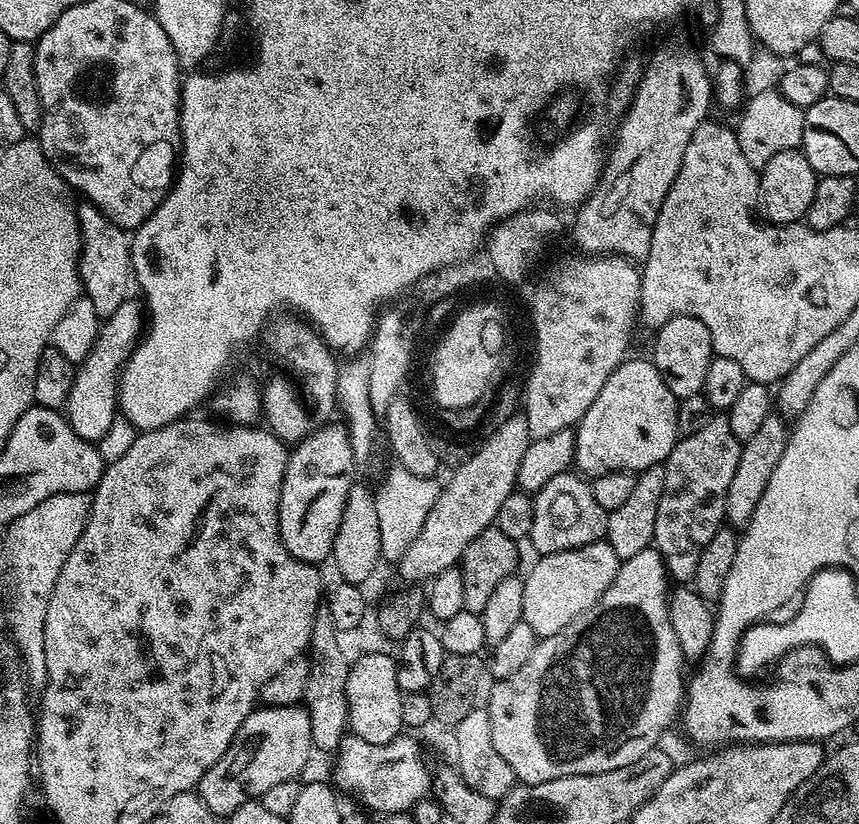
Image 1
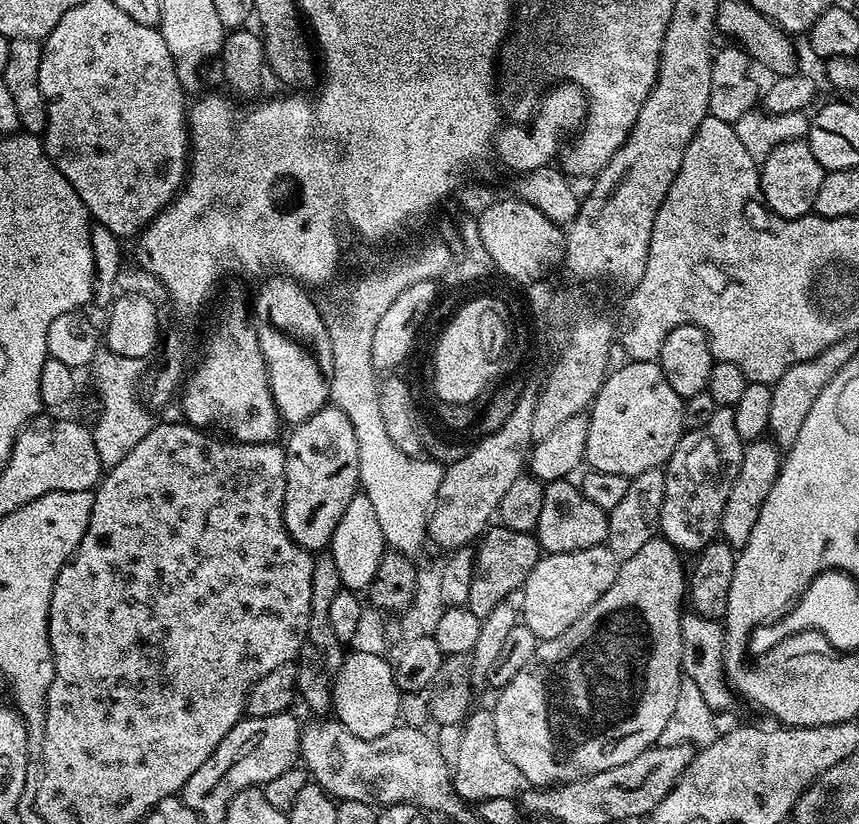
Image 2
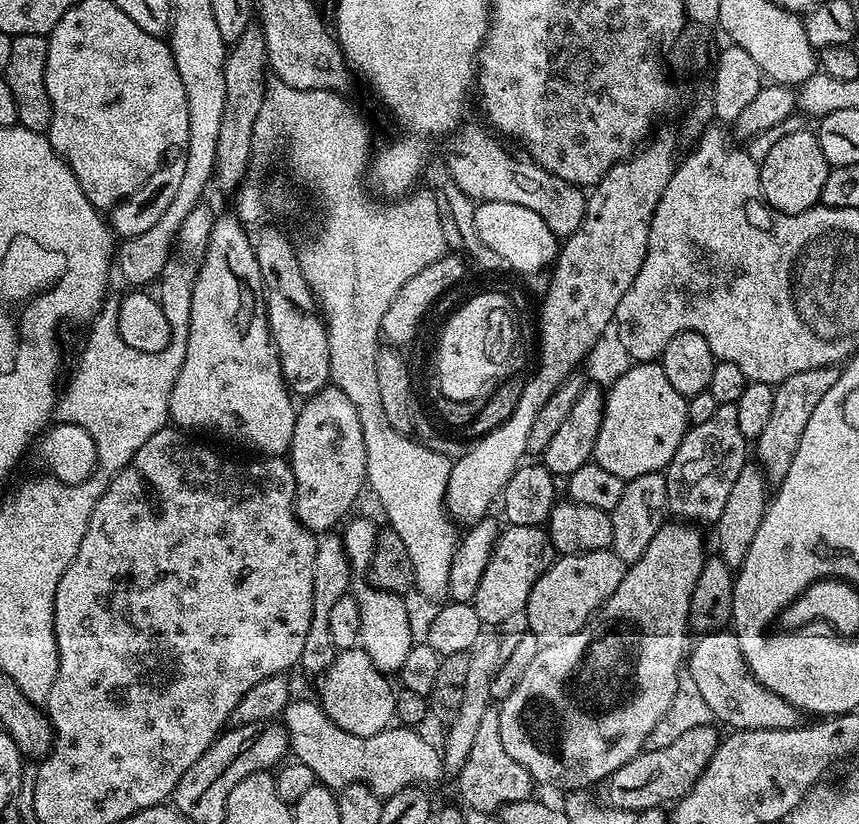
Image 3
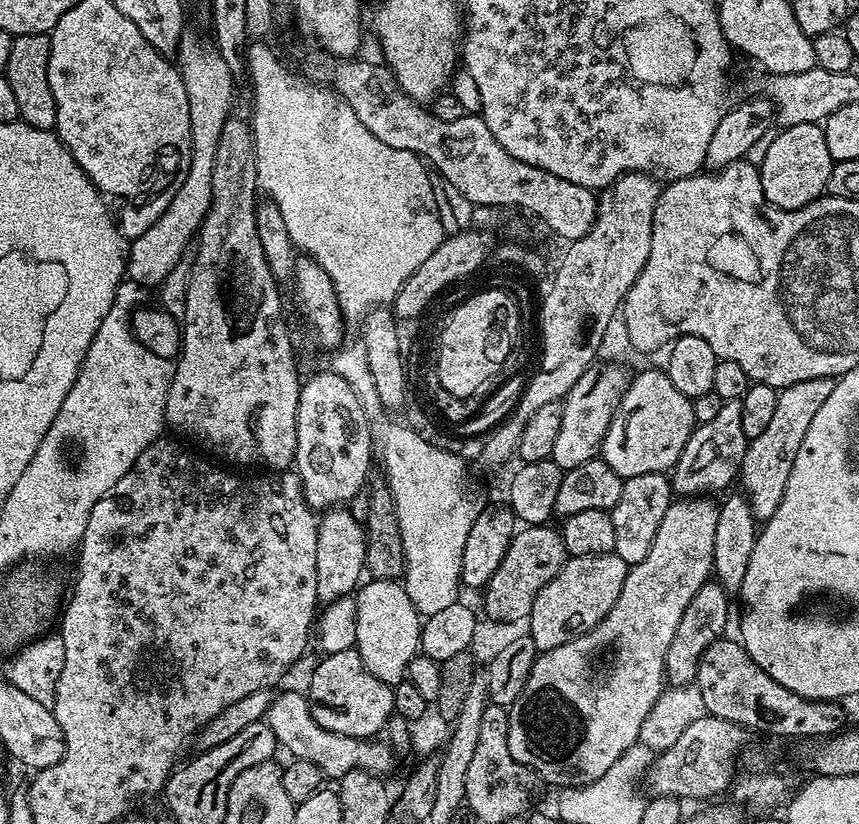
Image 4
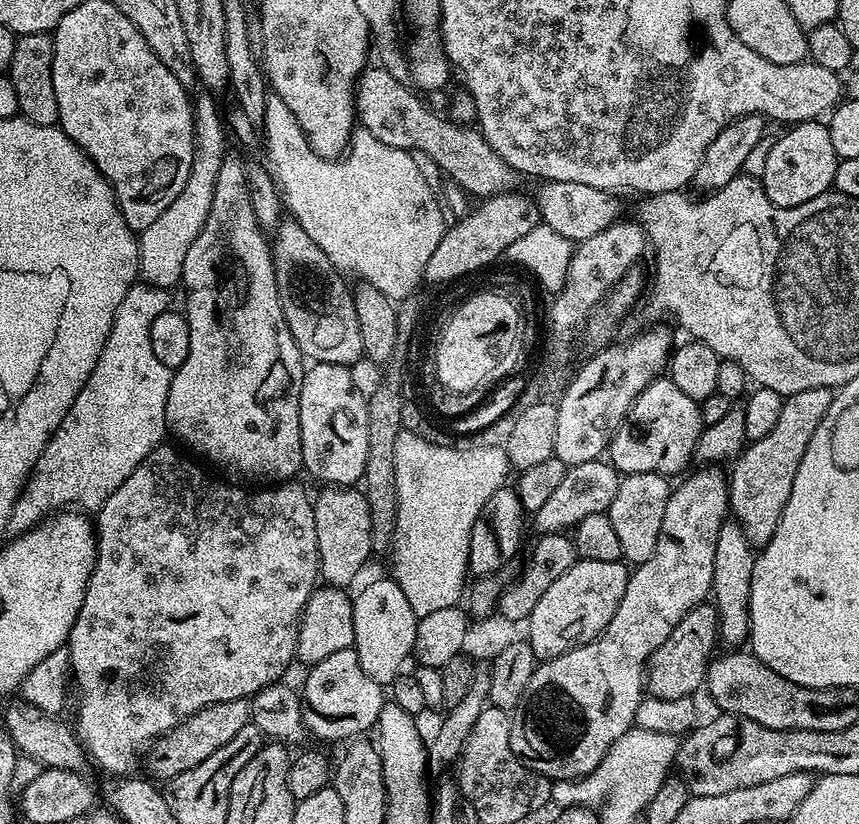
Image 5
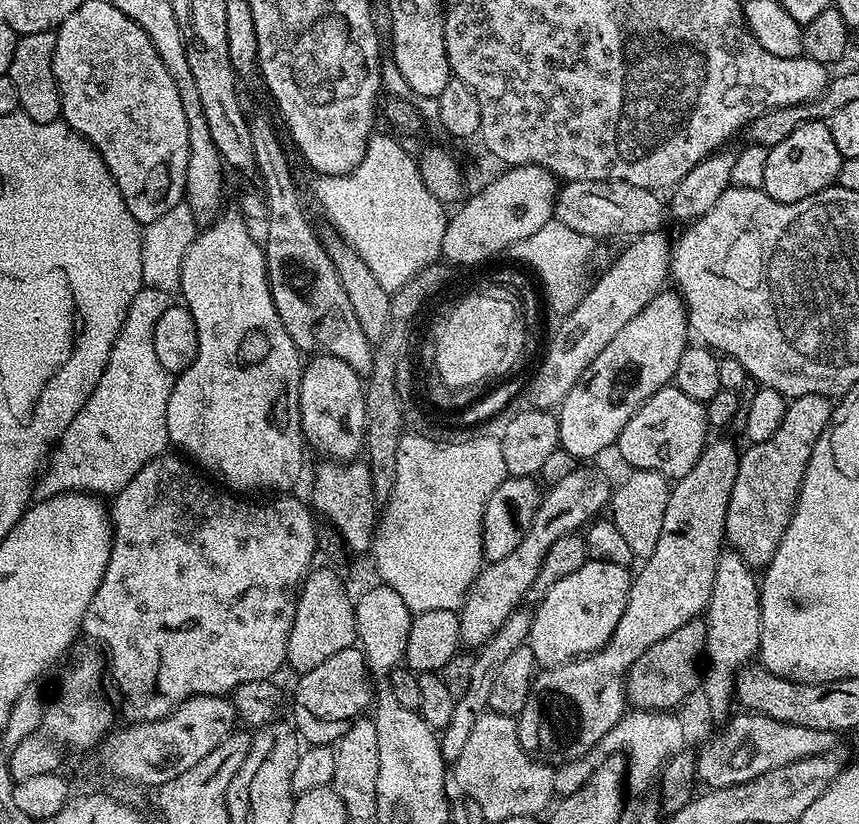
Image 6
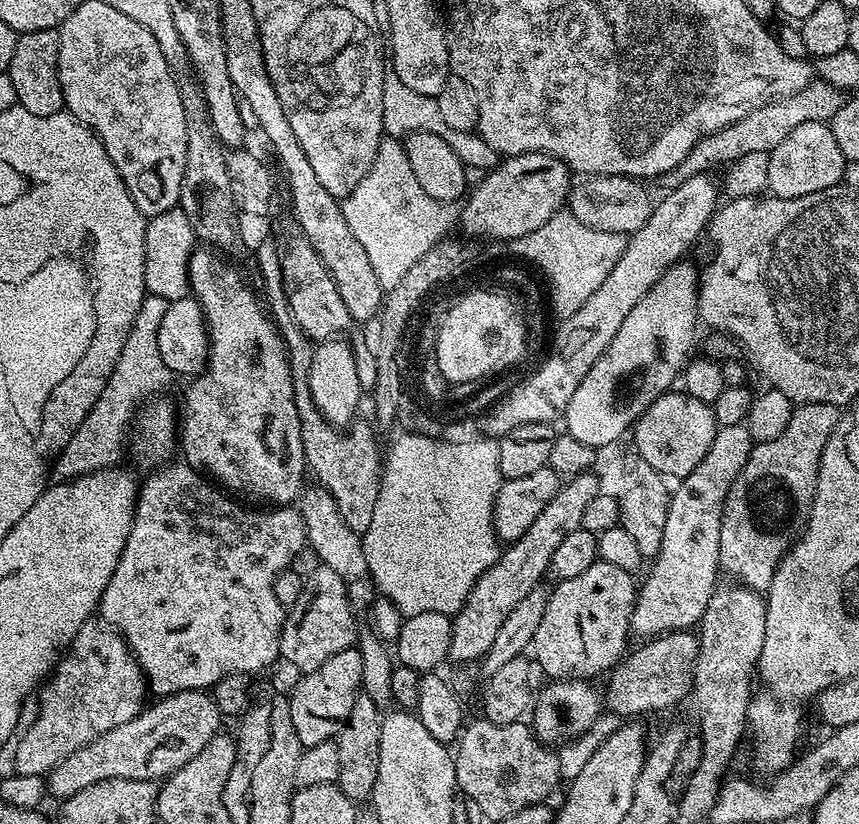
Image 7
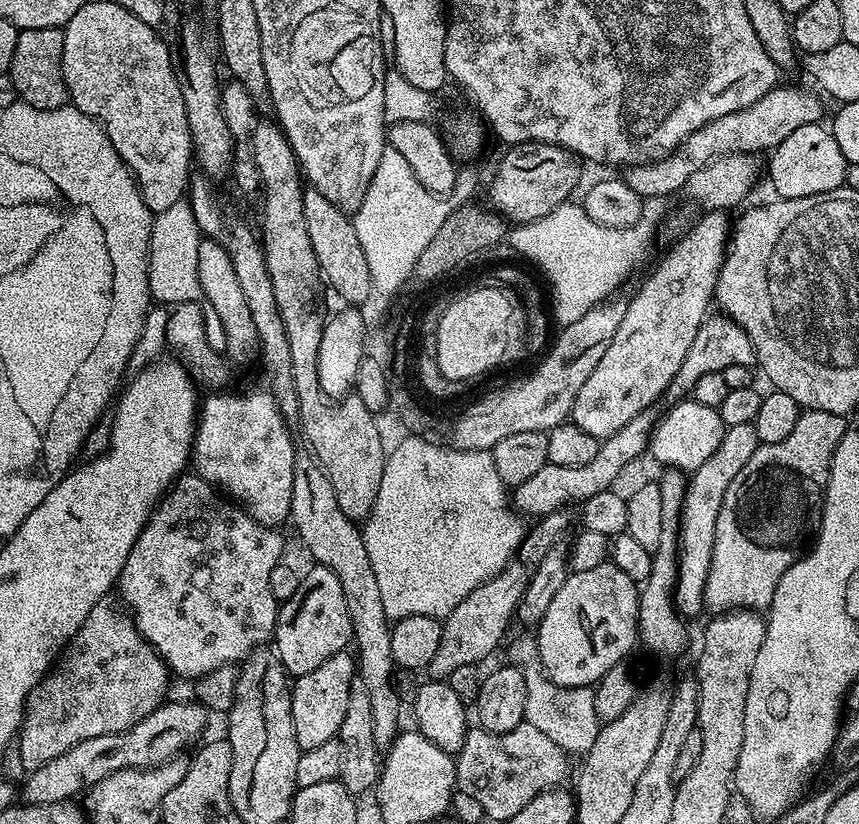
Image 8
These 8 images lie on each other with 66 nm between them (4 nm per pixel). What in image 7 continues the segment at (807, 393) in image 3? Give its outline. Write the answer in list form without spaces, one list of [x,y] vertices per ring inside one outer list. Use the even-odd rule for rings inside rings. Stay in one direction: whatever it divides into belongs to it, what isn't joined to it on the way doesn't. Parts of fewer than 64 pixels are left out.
[[[798,404],[793,407],[786,431],[779,438],[753,447],[746,466],[734,478],[734,486],[730,486],[730,494],[726,494],[726,506],[722,510],[720,566],[732,575],[729,577],[756,592],[767,593],[781,558],[808,523],[822,450],[841,419],[842,412],[837,405]]]

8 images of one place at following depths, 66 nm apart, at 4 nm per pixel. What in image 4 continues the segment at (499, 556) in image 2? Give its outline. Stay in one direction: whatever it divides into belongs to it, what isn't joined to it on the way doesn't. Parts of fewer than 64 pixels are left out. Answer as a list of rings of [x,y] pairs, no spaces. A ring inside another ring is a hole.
[[[547,523],[521,527],[506,550],[506,558],[502,558],[502,566],[494,570],[494,578],[490,578],[488,585],[482,589],[485,614],[496,624],[527,621],[534,598],[538,598],[542,586],[546,586],[546,582],[550,582],[550,578],[562,570],[567,559],[568,551],[555,527]]]

